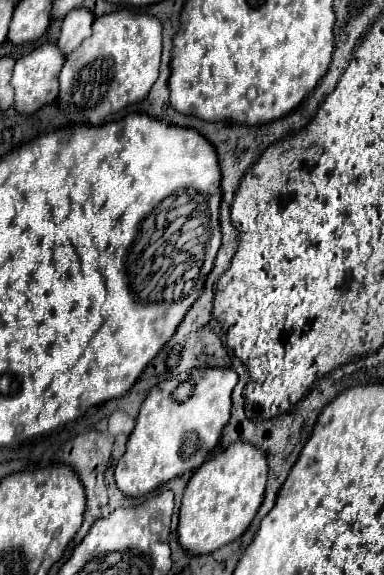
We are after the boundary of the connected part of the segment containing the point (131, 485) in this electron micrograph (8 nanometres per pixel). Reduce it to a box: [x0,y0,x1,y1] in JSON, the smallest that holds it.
[116,368,238,498]

